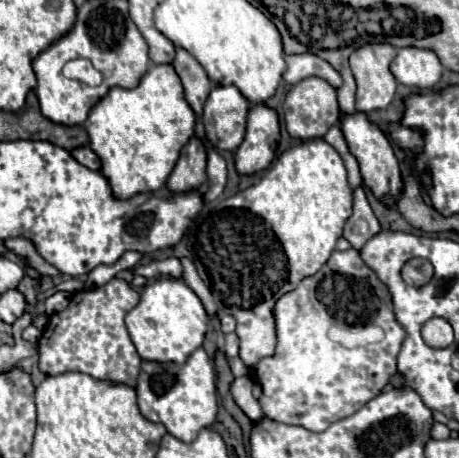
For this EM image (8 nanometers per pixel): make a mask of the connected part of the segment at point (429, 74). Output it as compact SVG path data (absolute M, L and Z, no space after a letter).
M409 46L397 50L395 60L391 62L391 72L397 78L397 82L405 86L431 88L439 82L443 74L443 64L439 62L433 50L421 50Z

